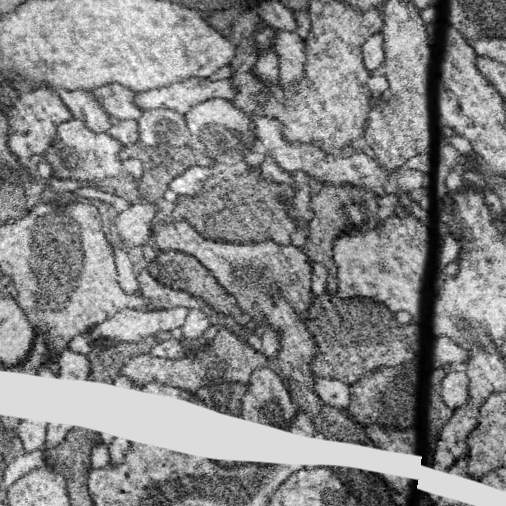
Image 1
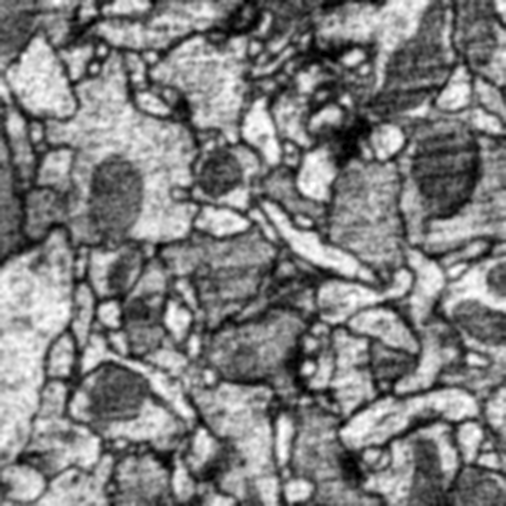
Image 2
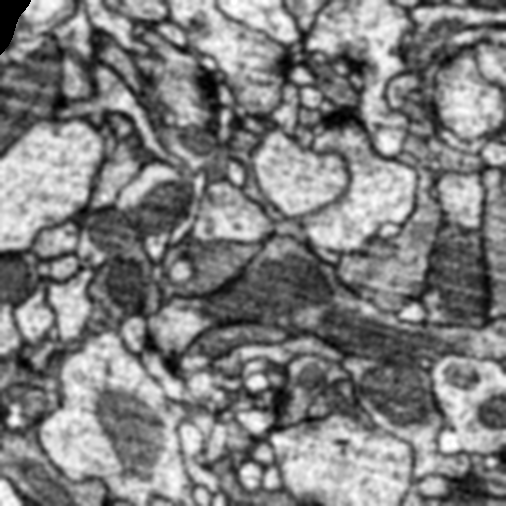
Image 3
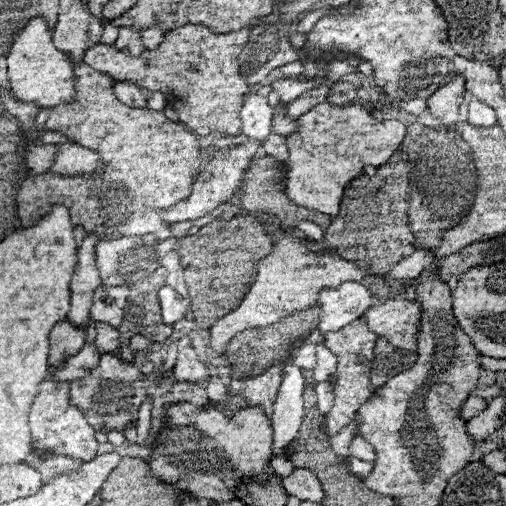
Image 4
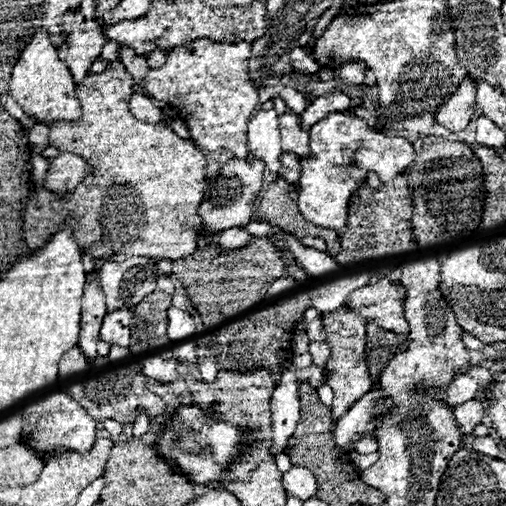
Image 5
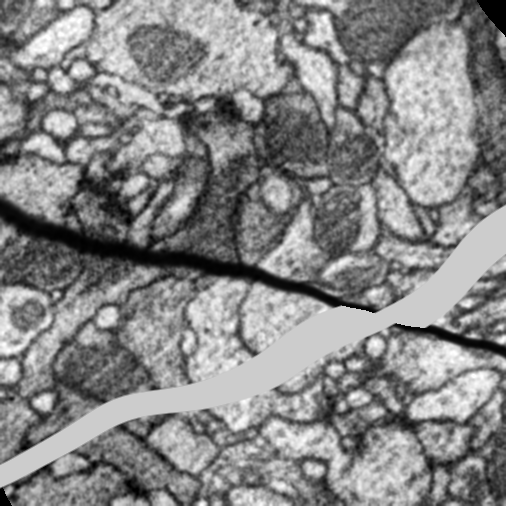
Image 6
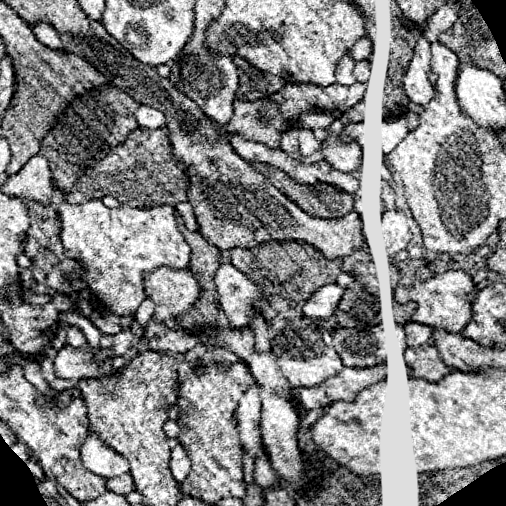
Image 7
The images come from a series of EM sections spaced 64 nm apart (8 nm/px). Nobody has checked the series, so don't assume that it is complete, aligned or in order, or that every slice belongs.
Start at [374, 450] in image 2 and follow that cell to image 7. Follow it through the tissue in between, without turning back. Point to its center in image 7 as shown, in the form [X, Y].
[344, 73]

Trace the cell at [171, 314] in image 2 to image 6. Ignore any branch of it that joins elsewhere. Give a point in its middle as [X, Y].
[315, 187]

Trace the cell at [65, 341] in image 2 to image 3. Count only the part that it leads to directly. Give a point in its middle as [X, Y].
[58, 241]

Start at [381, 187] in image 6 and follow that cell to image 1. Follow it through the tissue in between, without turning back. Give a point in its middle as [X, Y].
[180, 98]

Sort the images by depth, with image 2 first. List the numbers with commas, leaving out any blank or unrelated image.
2, 5, 4, 1, 7, 3, 6

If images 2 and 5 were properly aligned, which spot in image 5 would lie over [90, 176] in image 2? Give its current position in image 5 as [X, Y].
[95, 189]

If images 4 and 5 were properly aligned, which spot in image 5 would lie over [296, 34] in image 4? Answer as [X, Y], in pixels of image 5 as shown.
[300, 42]

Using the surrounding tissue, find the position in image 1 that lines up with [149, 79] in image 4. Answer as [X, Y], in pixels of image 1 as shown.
[398, 71]

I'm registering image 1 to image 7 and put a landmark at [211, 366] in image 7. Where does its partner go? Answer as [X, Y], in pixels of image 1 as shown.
[332, 133]

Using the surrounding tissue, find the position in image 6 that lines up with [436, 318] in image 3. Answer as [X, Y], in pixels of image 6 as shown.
[89, 330]

